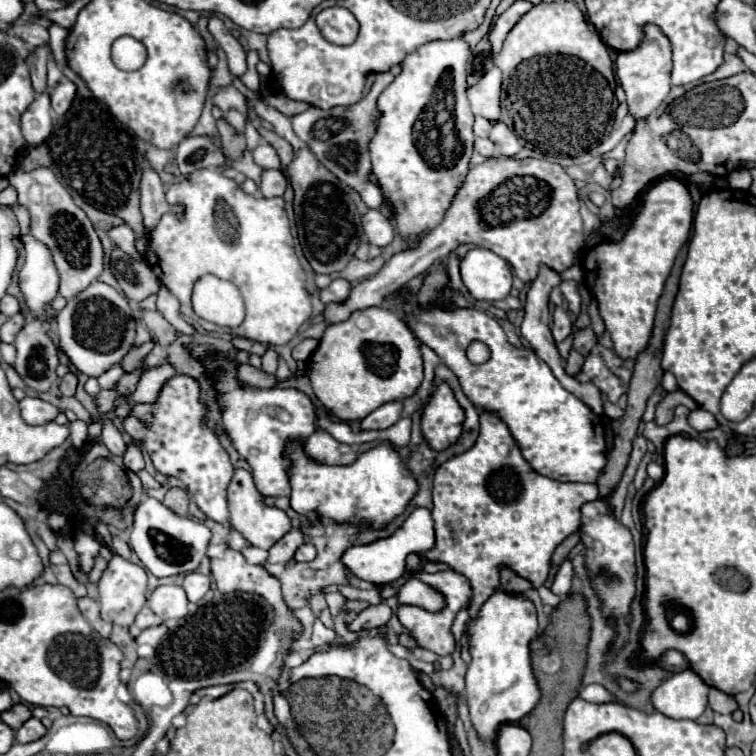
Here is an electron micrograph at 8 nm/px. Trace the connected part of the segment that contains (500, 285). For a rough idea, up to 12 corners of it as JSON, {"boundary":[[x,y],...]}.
{"boundary":[[470,250],[460,264],[476,300],[504,300],[512,270],[492,250]]}

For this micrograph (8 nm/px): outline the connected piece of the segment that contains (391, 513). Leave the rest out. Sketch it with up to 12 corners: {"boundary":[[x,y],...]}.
{"boundary":[[392,446],[350,466],[292,458],[290,504],[382,528],[418,484]]}

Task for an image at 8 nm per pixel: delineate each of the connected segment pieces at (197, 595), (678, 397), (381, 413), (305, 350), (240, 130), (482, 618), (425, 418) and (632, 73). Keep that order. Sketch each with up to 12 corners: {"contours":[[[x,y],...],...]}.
{"contours":[[[198,572],[186,574],[188,600],[198,602],[208,592],[210,578]],[[682,390],[660,400],[656,424],[666,426],[674,418],[674,406],[694,406]],[[388,402],[360,422],[362,430],[386,430],[398,422],[402,402]],[[302,340],[292,356],[306,362],[316,348],[316,340]],[[226,112],[228,124],[236,134],[244,134],[246,118],[240,112]],[[498,588],[466,622],[470,718],[492,744],[540,700],[536,608]],[[448,382],[434,388],[420,430],[432,450],[460,440],[464,408]],[[656,24],[614,64],[636,120],[672,86],[672,46]]]}

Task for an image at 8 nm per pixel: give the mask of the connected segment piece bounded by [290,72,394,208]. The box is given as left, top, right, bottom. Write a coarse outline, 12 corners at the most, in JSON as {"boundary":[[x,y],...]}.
{"boundary":[[376,74],[358,104],[308,108],[292,128],[368,208],[384,202],[370,182],[368,142],[376,98],[392,80]]}

